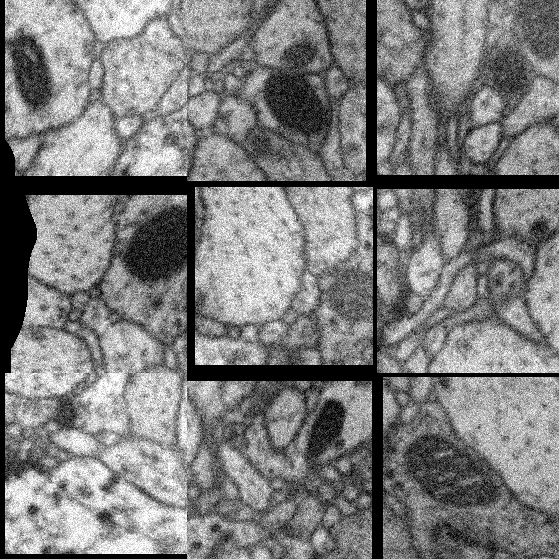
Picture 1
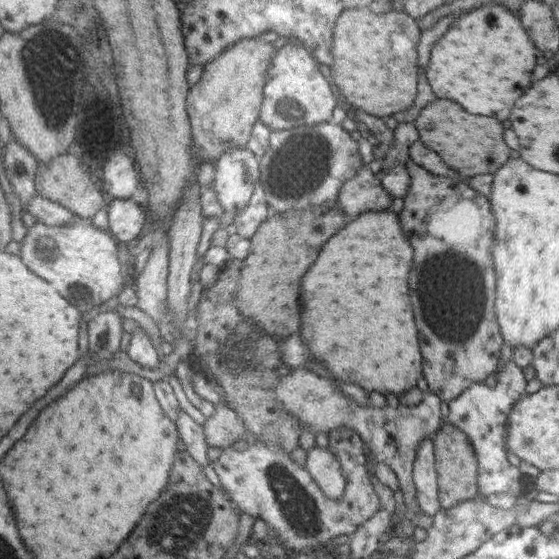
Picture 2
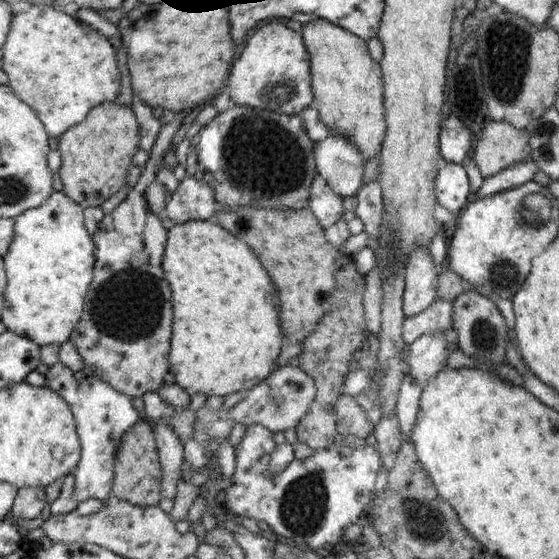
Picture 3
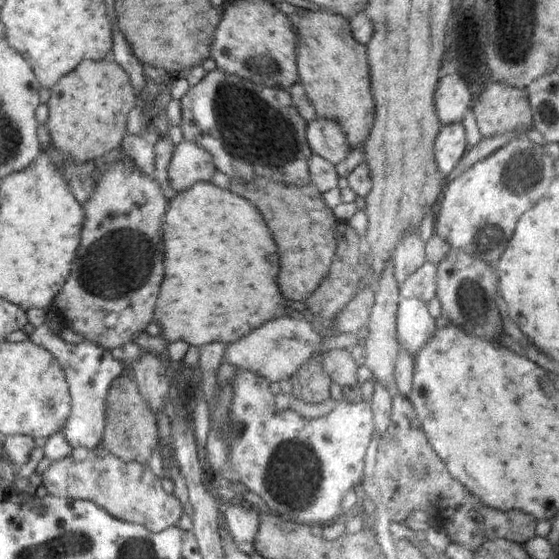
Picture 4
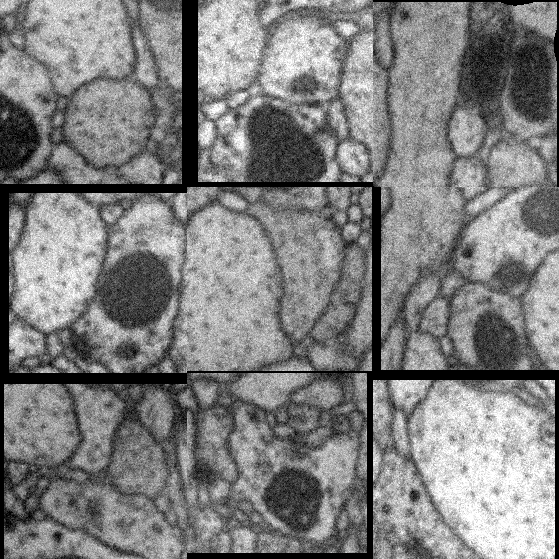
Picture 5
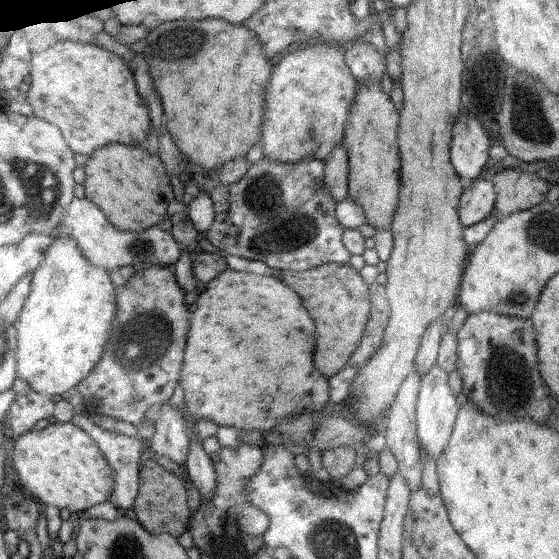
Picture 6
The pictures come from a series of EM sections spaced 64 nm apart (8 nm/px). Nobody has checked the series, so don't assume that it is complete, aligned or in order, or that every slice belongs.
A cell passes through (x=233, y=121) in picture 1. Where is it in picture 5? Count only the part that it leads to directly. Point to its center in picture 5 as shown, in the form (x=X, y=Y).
(x=198, y=192)

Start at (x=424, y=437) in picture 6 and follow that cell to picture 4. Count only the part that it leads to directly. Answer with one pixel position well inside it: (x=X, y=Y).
(x=415, y=325)

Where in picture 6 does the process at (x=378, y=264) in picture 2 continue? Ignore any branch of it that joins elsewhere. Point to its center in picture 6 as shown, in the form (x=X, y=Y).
(x=248, y=368)

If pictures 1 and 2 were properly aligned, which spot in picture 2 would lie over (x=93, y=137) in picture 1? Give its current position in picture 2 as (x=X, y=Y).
(x=515, y=180)

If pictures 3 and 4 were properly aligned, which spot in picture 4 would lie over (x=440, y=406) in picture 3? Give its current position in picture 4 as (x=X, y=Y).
(x=430, y=359)

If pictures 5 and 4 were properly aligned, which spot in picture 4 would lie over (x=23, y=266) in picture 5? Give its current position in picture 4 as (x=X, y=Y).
(x=1, y=251)

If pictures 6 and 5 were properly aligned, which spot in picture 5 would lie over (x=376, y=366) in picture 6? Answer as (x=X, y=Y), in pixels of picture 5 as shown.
(x=344, y=336)

